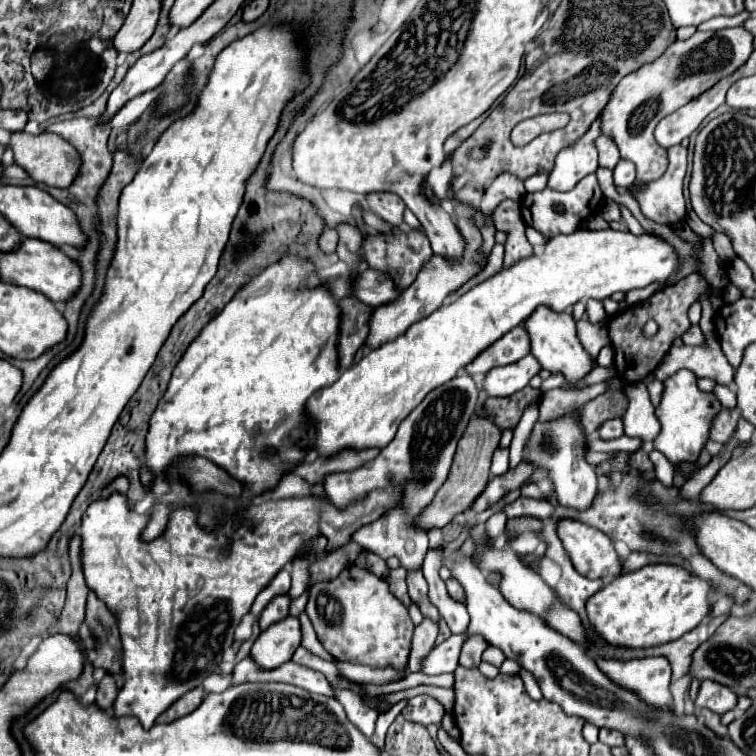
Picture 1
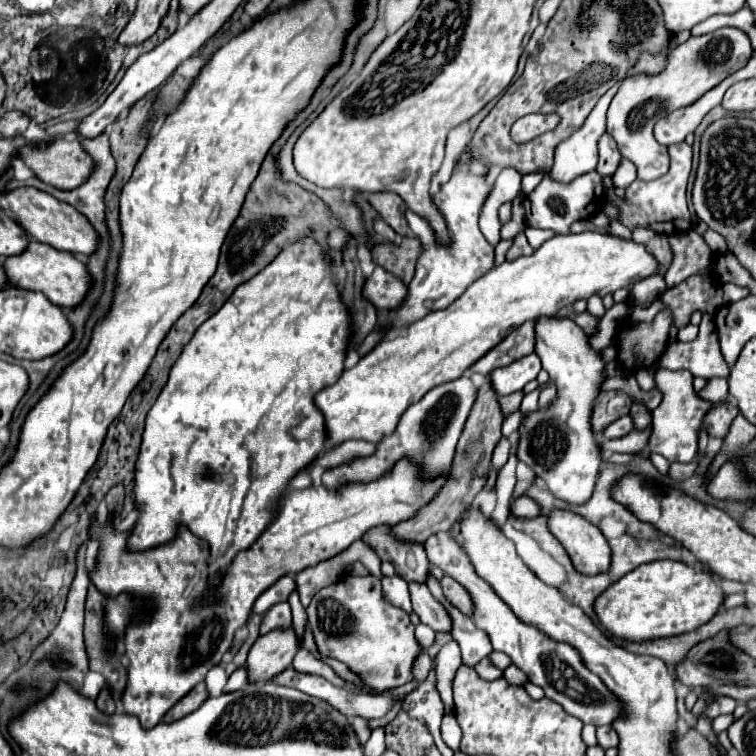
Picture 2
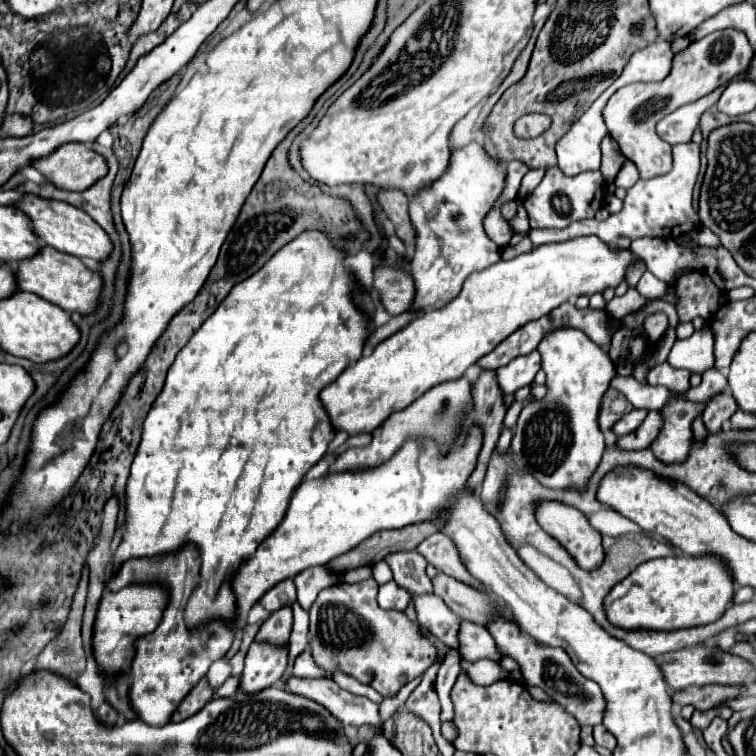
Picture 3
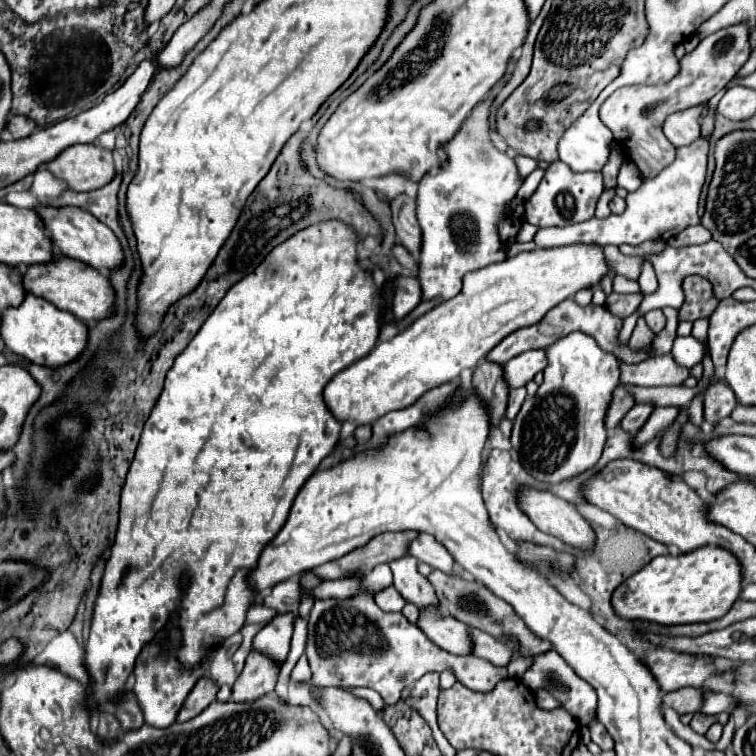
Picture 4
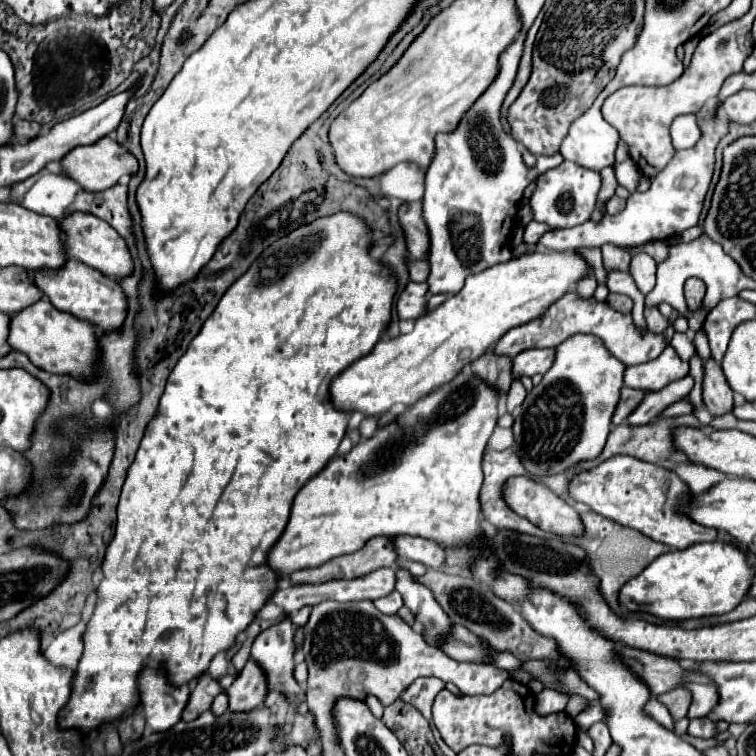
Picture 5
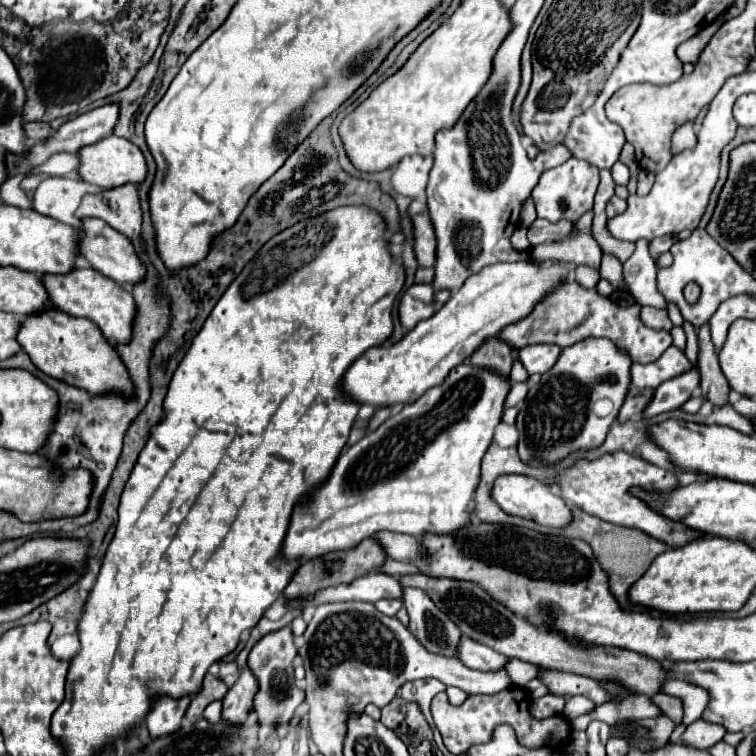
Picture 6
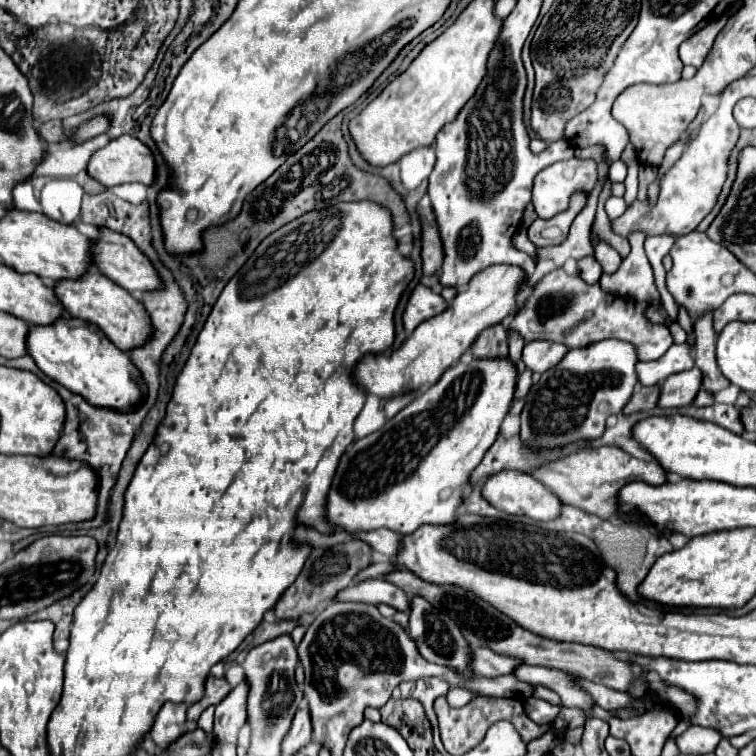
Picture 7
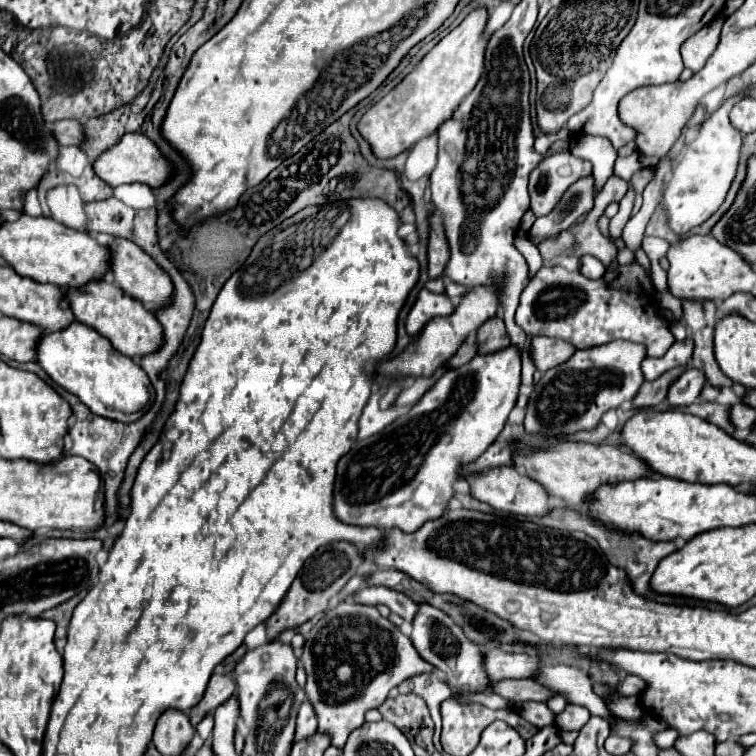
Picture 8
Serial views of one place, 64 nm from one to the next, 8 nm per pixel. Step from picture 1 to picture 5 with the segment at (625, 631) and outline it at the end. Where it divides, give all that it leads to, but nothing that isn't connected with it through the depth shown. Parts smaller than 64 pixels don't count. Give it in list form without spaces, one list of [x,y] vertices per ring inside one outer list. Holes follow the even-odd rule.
[[[704,542],[658,556],[644,572],[622,586],[618,602],[620,606],[626,606],[628,612],[648,612],[656,618],[674,622],[720,616],[738,606],[746,596],[752,578],[754,568],[742,550],[724,542]]]

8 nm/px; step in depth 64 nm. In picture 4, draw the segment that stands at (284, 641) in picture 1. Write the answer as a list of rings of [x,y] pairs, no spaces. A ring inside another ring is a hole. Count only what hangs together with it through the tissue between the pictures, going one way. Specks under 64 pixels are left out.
[[[250,652],[246,658],[246,666],[238,680],[232,686],[232,698],[236,702],[252,702],[274,690],[280,674],[280,664],[274,660],[266,660],[262,652]]]

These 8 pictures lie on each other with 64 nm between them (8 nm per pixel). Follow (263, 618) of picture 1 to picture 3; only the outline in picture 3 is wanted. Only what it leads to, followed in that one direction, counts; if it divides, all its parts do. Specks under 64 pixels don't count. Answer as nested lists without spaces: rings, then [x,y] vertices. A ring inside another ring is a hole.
[[[280,608],[278,612],[272,612],[264,620],[256,634],[256,640],[284,644],[290,638],[290,630],[292,630],[292,608]]]

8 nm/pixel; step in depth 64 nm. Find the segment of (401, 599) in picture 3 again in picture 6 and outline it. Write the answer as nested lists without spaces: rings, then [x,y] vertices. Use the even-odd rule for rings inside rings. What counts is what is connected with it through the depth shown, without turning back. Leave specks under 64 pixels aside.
[[[394,598],[394,600],[378,600],[374,606],[382,612],[382,614],[388,614],[388,616],[394,616],[396,612],[398,612],[398,598]]]

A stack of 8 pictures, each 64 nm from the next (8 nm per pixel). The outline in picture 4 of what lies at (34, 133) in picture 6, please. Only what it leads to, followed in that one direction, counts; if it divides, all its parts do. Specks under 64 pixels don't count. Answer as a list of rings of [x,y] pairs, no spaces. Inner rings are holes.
[[[12,116],[6,124],[6,130],[12,138],[26,138],[36,130],[36,122],[30,120],[28,116]]]

